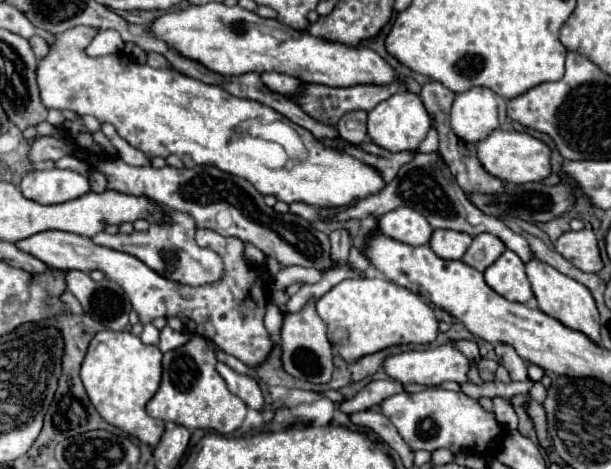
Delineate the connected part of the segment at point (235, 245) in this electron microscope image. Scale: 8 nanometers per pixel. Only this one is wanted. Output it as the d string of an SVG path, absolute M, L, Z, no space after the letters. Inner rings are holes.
M54 229L34 233L18 241L16 247L40 259L48 267L56 267L64 271L74 269L74 271L86 271L86 273L100 269L106 273L108 279L122 285L124 293L128 295L132 303L132 309L138 313L144 325L156 317L178 317L186 329L198 333L200 337L210 339L222 351L238 357L248 367L256 367L262 361L266 361L272 349L270 335L262 321L266 311L266 299L268 299L268 287L264 285L264 275L246 265L242 257L244 243L238 241L236 237L222 237L210 229L198 229L196 241L202 247L210 247L224 259L226 275L222 277L222 281L214 285L204 285L204 287L174 285L174 281L166 281L164 277L154 273L150 267L146 267L140 259L128 253L96 245L90 237L82 237L76 233L66 233L66 231L54 231Z

